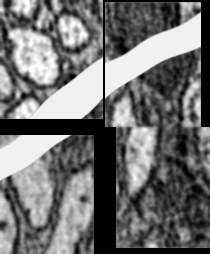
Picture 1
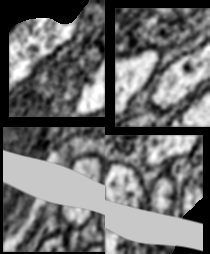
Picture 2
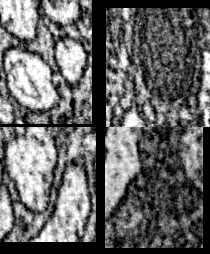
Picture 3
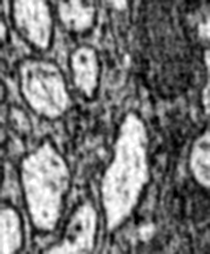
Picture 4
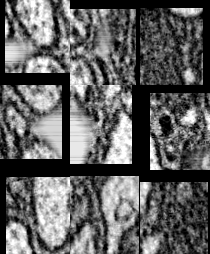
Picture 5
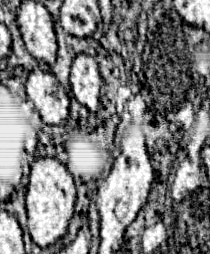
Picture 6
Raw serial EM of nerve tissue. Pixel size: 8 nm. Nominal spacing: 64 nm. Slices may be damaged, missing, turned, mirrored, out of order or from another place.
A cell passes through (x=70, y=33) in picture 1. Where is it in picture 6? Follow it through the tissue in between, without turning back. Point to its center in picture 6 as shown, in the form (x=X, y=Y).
(x=85, y=78)

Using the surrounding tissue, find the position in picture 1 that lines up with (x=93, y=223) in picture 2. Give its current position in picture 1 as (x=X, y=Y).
(x=50, y=34)

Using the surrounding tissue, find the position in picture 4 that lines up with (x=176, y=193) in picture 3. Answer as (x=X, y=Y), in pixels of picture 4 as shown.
(x=184, y=199)

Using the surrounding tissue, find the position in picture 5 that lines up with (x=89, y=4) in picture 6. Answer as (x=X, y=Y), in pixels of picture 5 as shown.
(x=80, y=13)

